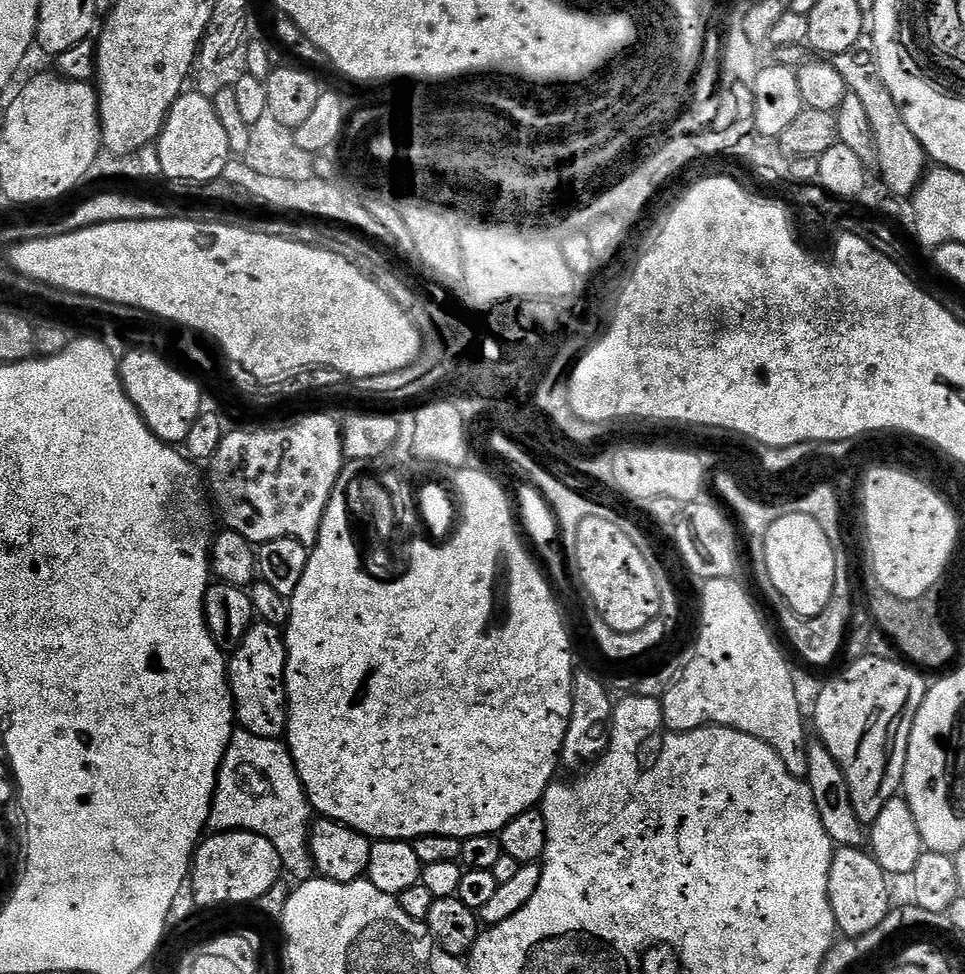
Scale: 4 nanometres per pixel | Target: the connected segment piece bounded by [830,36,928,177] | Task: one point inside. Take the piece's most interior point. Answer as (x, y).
(898, 147)

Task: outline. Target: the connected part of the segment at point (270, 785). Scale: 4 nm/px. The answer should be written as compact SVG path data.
M247 730L237 731L228 743L224 761L220 763L208 828L213 833L243 830L262 834L274 842L284 859L285 869L289 873L292 871L296 878L304 878L314 868L310 847L313 820L313 807L309 804L288 744L280 738L260 736Z

